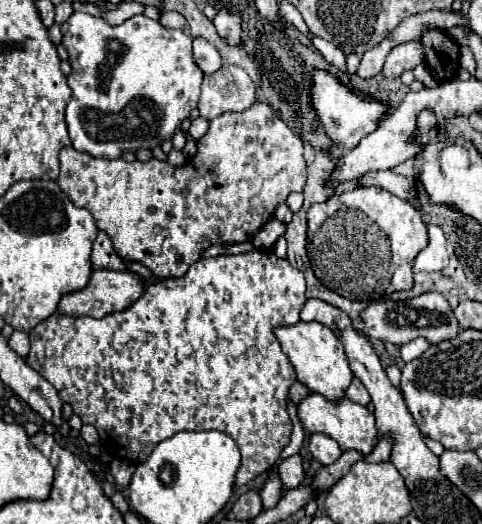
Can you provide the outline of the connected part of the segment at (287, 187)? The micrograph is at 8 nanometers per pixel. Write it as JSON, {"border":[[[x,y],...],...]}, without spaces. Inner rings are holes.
{"border":[[[257,102],[245,112],[225,112],[213,118],[209,132],[199,140],[199,152],[181,168],[157,158],[149,162],[93,158],[75,148],[63,148],[59,160],[59,188],[75,206],[91,212],[97,228],[111,236],[115,250],[123,260],[145,264],[159,280],[183,276],[187,268],[201,258],[201,250],[211,244],[247,242],[291,192],[303,192],[307,174],[301,138],[291,132],[265,102]]]}

